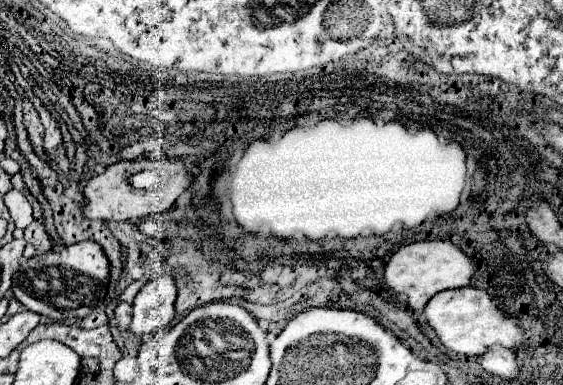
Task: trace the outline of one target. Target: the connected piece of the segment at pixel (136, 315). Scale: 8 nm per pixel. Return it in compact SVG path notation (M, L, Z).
M157 274L147 282L133 300L133 322L129 326L133 338L141 342L147 334L165 328L175 318L175 298L177 288L171 274Z

